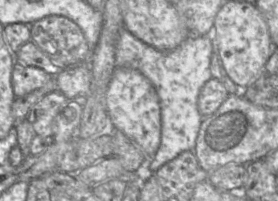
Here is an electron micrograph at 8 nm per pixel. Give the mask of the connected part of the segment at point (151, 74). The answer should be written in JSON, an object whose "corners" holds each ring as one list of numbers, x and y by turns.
{"corners":[[122,28,115,48,115,68,126,67,141,72,154,86,160,101,161,109,161,142,152,158,149,158,146,173,154,173,167,162,176,158,184,151,194,150,203,116,198,110,198,96,203,85,212,78,210,70,211,56,214,51,212,35,190,36,171,51,160,51,142,42]]}

